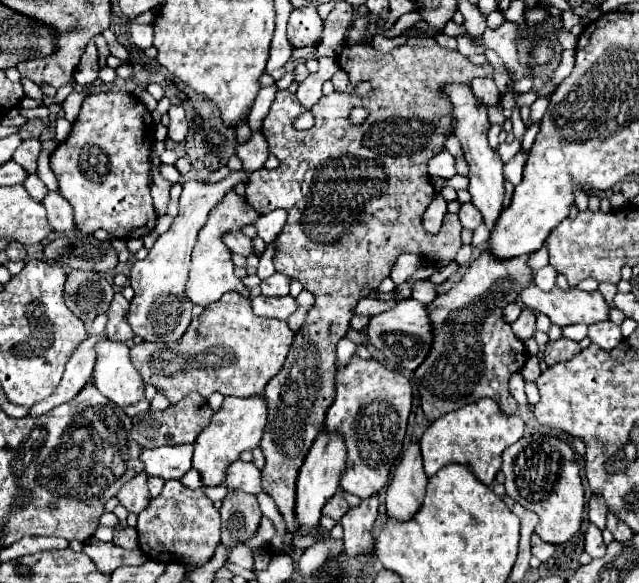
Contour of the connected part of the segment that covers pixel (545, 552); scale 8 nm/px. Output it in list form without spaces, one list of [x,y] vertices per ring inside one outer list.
[[[537,535],[531,537],[531,543],[533,543],[533,555],[539,559],[539,561],[547,561],[553,553],[555,553],[555,547],[545,543],[543,539],[539,539]]]

